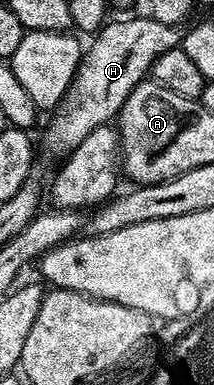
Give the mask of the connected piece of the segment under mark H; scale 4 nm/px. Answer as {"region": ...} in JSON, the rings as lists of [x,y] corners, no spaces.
{"region":[[[151,17],[114,19],[105,22],[95,32],[93,39],[96,40],[89,47],[87,44],[72,84],[68,86],[59,110],[51,116],[53,119],[44,131],[44,151],[50,159],[66,157],[74,148],[82,145],[82,140],[94,133],[94,129],[111,124],[120,114],[126,97],[130,97],[139,83],[145,82],[152,62],[162,57],[162,53],[181,46],[182,31],[179,26],[164,25]]]}

